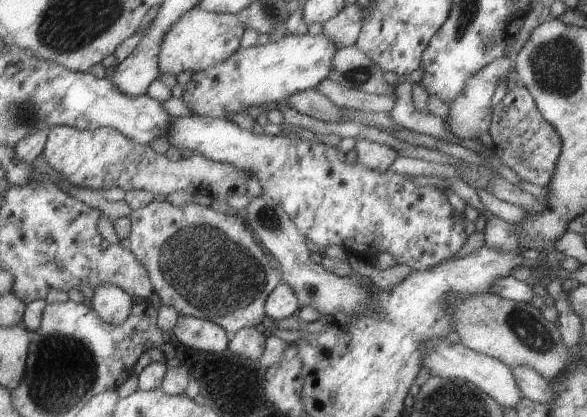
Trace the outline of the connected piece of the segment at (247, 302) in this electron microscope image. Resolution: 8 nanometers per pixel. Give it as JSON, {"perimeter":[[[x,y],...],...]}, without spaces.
{"perimeter":[[[156,199],[150,202],[147,206],[140,209],[134,209],[132,215],[129,217],[131,221],[131,232],[128,240],[130,240],[130,251],[134,257],[146,268],[149,278],[151,279],[154,291],[162,299],[162,304],[172,306],[178,315],[185,315],[188,317],[197,317],[198,319],[205,319],[215,324],[218,324],[224,331],[232,336],[242,328],[256,327],[265,316],[265,303],[272,290],[282,282],[282,274],[278,270],[277,265],[273,259],[265,251],[265,249],[258,244],[255,235],[251,232],[246,220],[243,220],[238,214],[222,214],[213,210],[211,206],[201,206],[197,203],[187,203],[184,205],[172,205],[169,201],[163,200],[161,202]]]}

